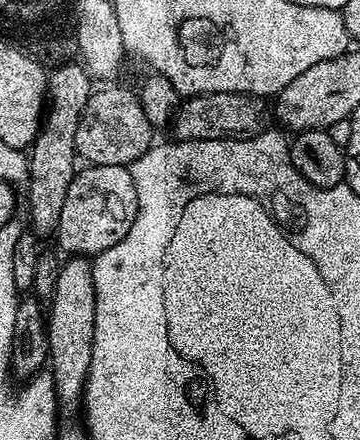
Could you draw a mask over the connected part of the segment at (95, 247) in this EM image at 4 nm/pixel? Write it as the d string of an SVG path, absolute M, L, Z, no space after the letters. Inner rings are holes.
M85 165L74 174L63 201L63 209L56 212L57 243L67 253L95 257L101 251L119 245L137 216L137 190L133 172L125 165Z

